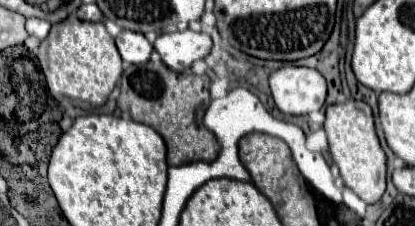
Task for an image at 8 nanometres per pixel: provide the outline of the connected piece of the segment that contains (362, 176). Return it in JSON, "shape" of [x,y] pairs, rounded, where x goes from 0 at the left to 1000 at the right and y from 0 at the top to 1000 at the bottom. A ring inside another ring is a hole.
{"shape":[[[836,442],[827,460],[788,469],[778,566],[793,611],[793,681],[812,726],[831,823],[846,832],[884,903],[904,903],[928,850],[933,735],[928,735],[928,673],[918,664],[904,593],[894,478],[865,442]]]}

